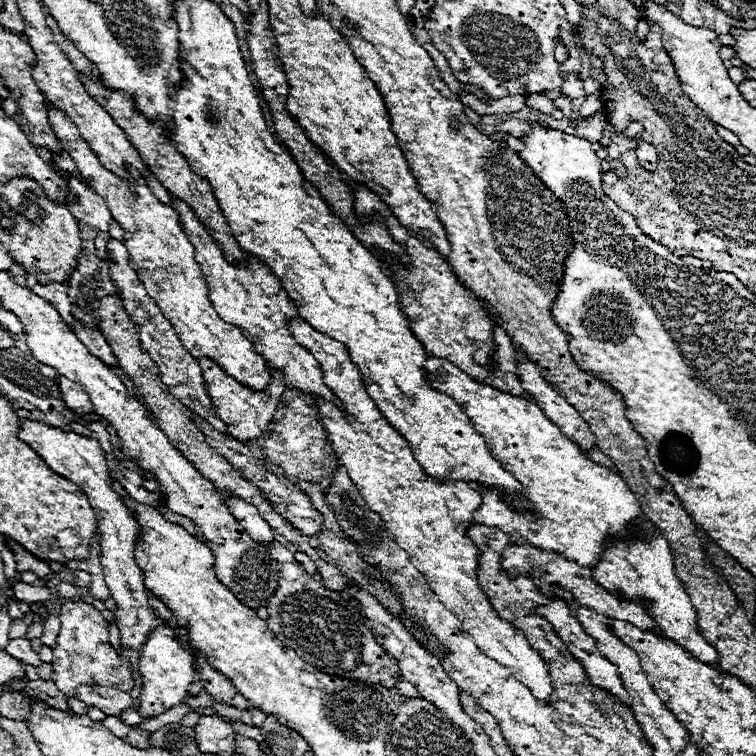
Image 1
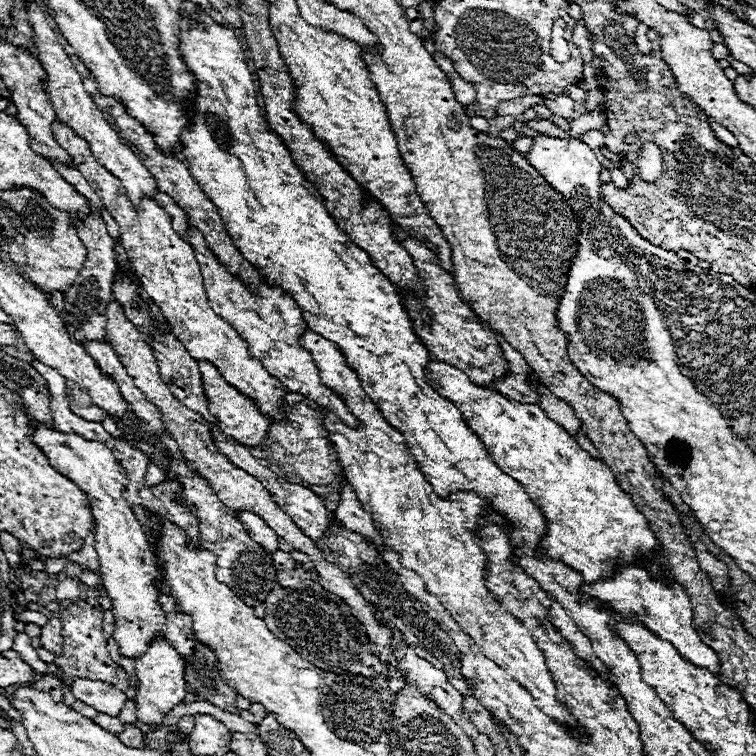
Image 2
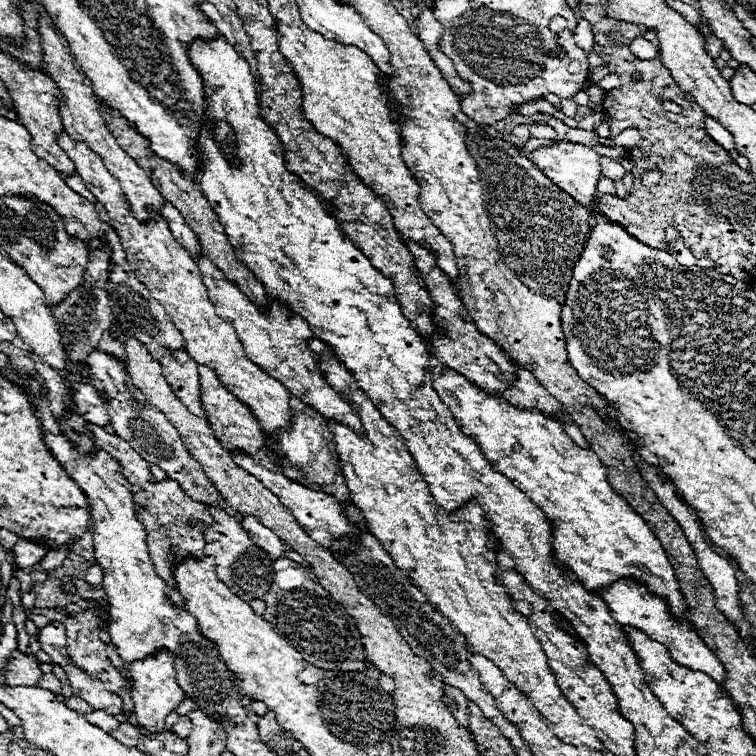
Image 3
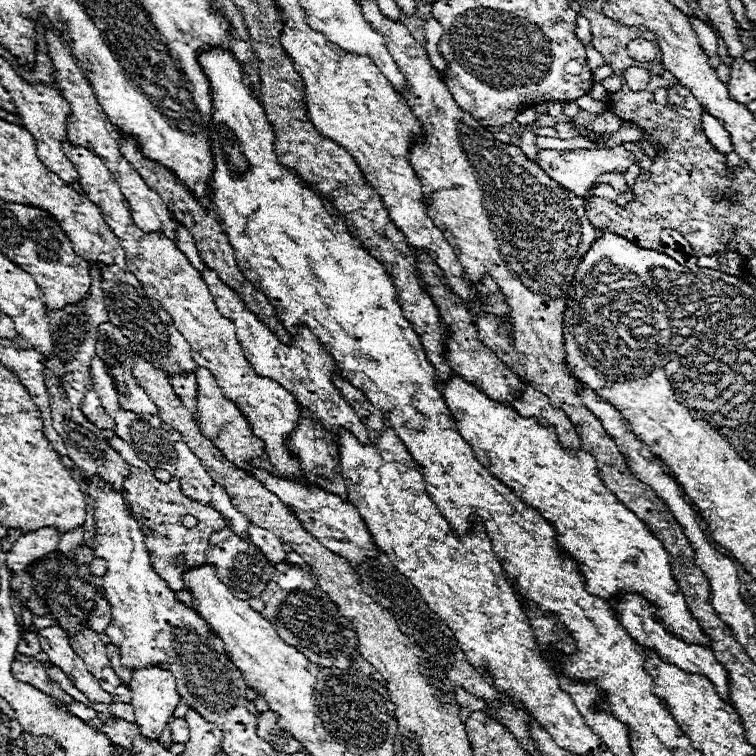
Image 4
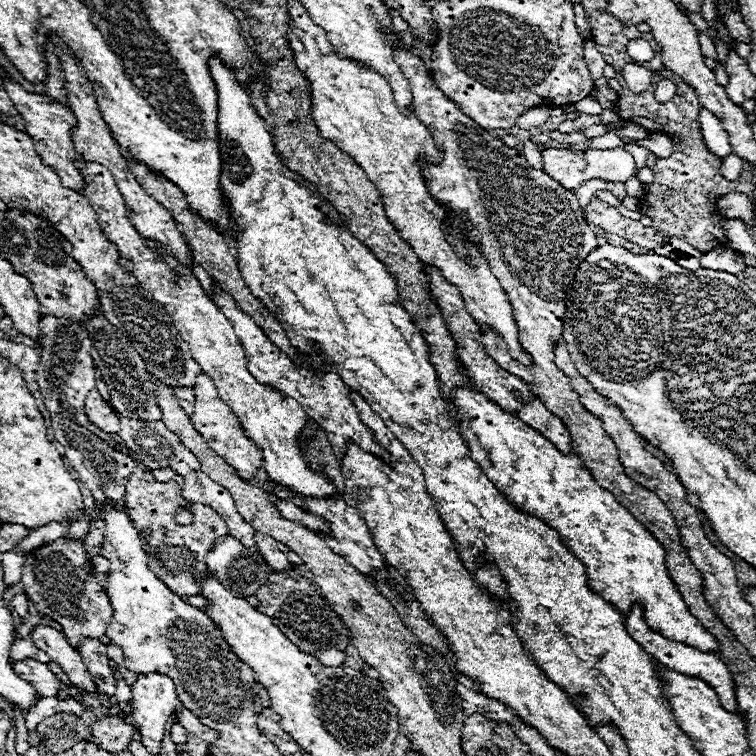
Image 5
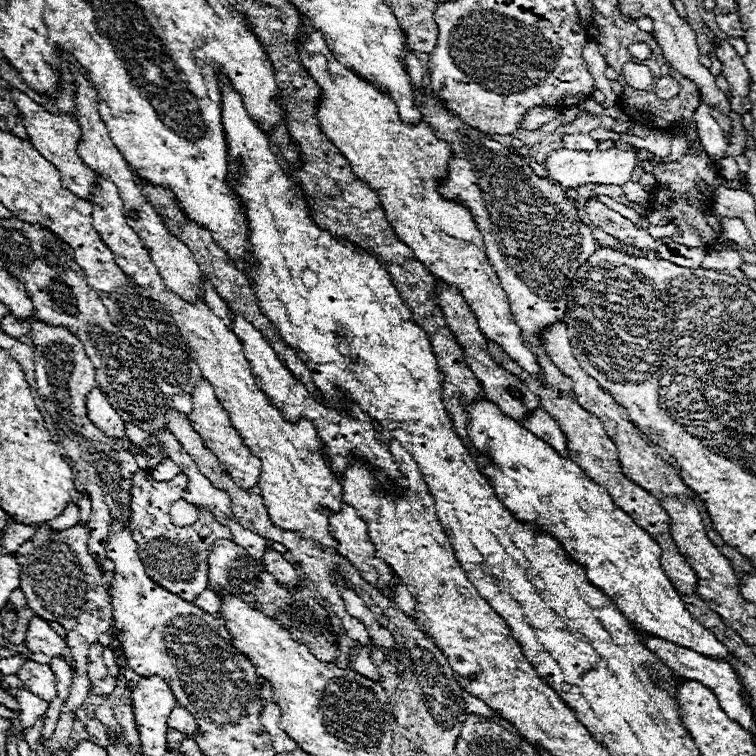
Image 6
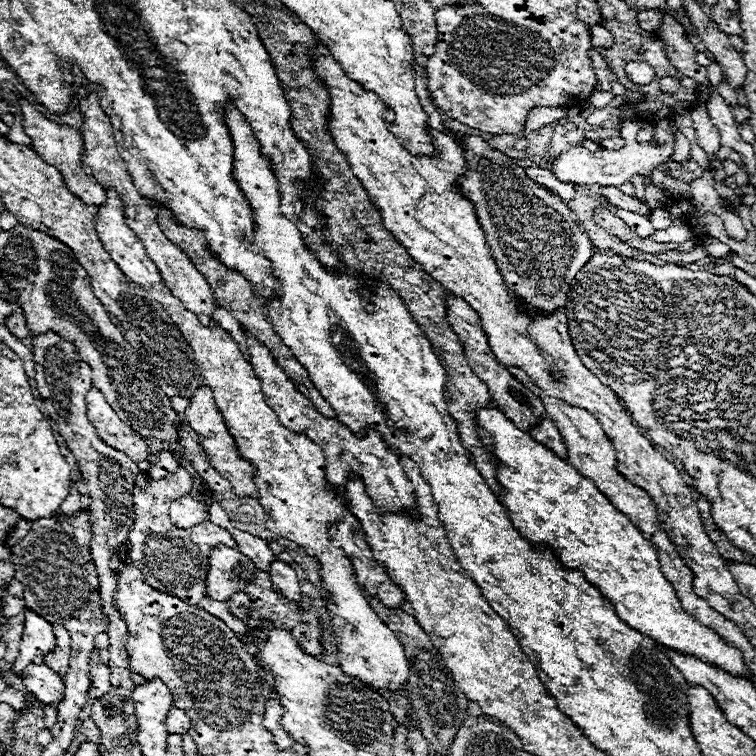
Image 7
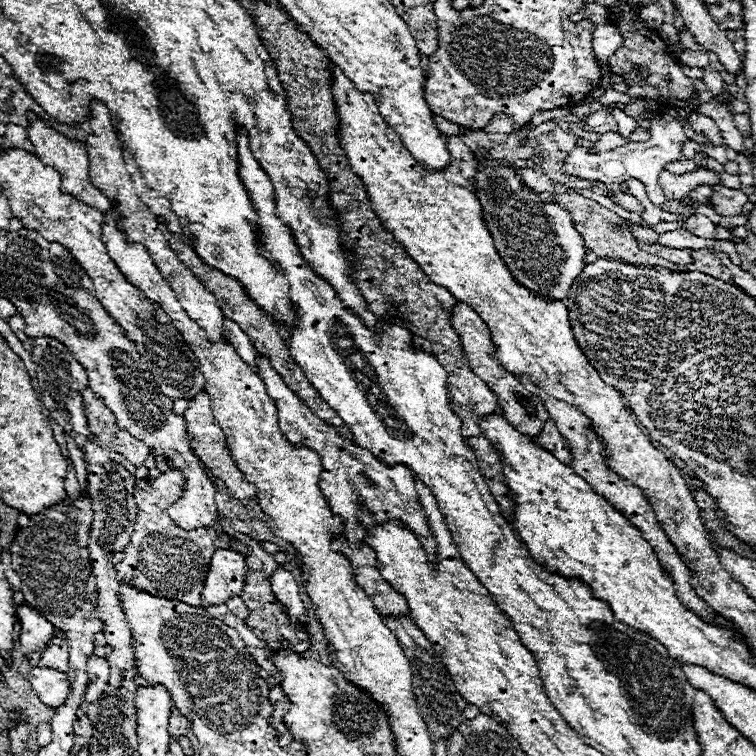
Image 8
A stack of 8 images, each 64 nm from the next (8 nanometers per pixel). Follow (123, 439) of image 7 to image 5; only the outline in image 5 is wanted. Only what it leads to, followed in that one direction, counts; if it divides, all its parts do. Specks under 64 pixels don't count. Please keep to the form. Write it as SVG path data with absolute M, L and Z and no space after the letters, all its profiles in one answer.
M94 390L86 396L86 402L84 402L84 408L86 408L86 416L88 420L92 420L98 428L102 428L104 432L108 434L116 434L120 430L120 422L116 418L116 414L112 414L110 406L102 400L102 396Z

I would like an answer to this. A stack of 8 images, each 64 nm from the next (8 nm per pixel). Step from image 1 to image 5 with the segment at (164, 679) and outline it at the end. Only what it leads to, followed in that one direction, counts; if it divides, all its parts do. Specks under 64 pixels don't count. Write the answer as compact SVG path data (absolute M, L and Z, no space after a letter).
M148 672L148 674L138 674L136 682L130 686L132 688L132 724L138 728L140 736L144 738L142 744L146 744L146 748L150 748L150 752L160 752L162 746L162 736L166 730L166 724L170 722L170 716L174 714L174 710L178 708L180 700L176 696L176 686L174 682L160 674L160 672Z

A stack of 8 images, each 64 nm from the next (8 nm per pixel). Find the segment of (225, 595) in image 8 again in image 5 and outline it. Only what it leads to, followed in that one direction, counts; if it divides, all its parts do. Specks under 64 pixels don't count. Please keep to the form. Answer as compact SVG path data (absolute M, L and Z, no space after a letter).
M230 534L214 540L206 564L222 586L242 598L254 596L262 586L262 580L272 572L260 552L250 552Z

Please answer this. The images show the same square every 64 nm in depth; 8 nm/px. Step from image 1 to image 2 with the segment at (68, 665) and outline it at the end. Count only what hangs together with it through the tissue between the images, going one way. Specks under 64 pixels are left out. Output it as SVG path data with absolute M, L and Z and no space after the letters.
M76 602L76 604L68 604L68 608L64 608L60 612L60 622L62 622L62 654L54 660L54 664L60 668L62 676L66 678L88 678L88 680L102 680L122 692L126 692L130 688L130 678L124 672L122 666L118 666L106 648L106 638L102 632L102 612L94 610L90 604L86 602Z

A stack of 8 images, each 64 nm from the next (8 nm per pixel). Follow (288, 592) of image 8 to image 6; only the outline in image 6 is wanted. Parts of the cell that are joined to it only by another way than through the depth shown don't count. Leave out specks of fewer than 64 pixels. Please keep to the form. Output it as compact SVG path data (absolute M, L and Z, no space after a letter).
M268 548L268 550L264 552L264 564L266 564L266 570L276 576L278 582L288 584L288 586L296 586L296 584L298 584L296 568L294 568L280 552Z

